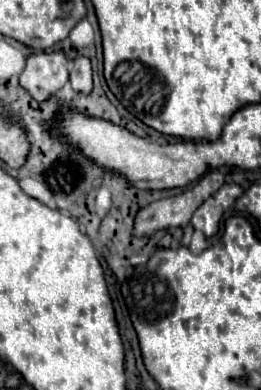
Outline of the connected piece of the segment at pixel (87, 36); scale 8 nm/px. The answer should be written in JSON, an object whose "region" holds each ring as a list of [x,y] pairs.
{"region":[[[82,19],[82,21],[70,31],[68,39],[70,39],[76,47],[86,47],[86,45],[90,45],[90,43],[94,41],[94,31],[92,31],[90,23],[88,23],[86,19]]]}

